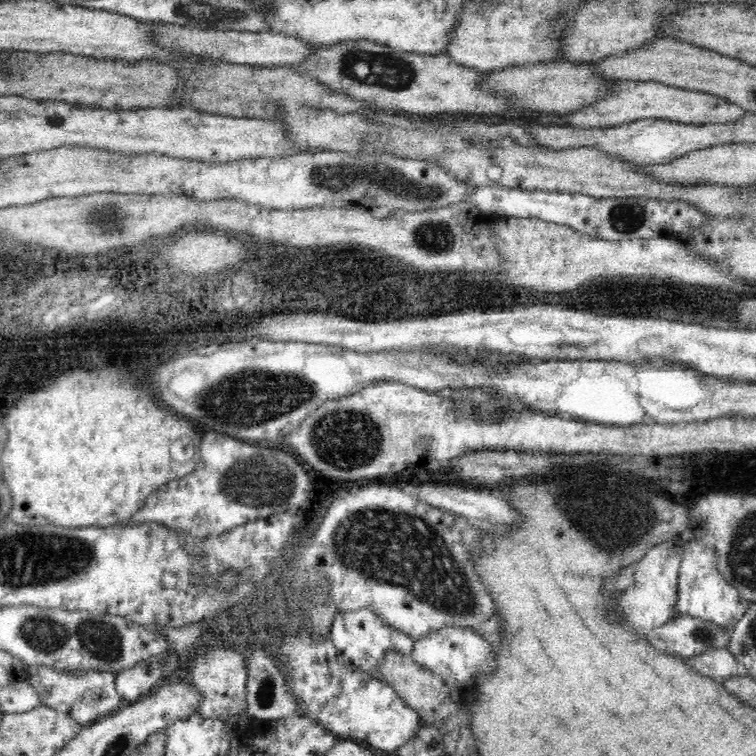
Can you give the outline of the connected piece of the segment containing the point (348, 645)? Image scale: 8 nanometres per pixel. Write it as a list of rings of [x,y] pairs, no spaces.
[[[366,606],[366,608],[358,608],[354,612],[340,611],[335,614],[335,619],[330,628],[332,640],[337,645],[342,661],[353,661],[360,668],[373,674],[373,669],[386,649],[397,649],[398,652],[411,653],[416,640],[407,632],[400,628],[396,630],[392,624],[388,624],[386,620],[382,620],[381,613],[376,612],[376,608]]]

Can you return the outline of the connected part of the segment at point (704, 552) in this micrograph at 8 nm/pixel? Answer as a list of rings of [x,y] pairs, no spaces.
[[[702,540],[682,542],[684,554],[680,567],[678,615],[700,616],[716,624],[734,627],[743,616],[748,602],[744,601],[733,584],[726,581],[718,570],[715,550]]]

